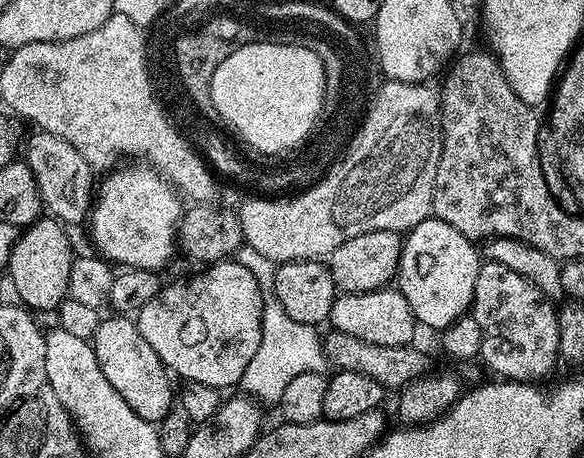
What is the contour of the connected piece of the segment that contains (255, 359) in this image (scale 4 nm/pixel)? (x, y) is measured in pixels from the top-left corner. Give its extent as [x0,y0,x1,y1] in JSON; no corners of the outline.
[241,296,327,406]

